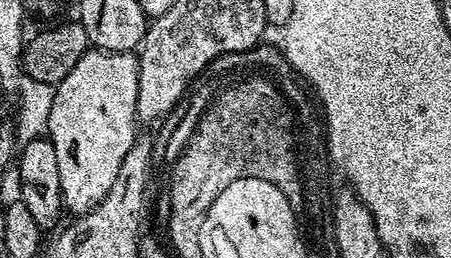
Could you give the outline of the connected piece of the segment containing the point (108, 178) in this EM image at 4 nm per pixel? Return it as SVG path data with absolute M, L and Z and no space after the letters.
M90 50L79 58L75 70L55 85L55 102L51 102L51 118L47 139L55 146L55 155L59 157L59 186L61 203L73 211L74 217L91 211L103 198L107 190L115 183L119 166L127 158L127 150L138 139L139 121L136 112L136 98L139 94L138 57L133 52L102 52Z

